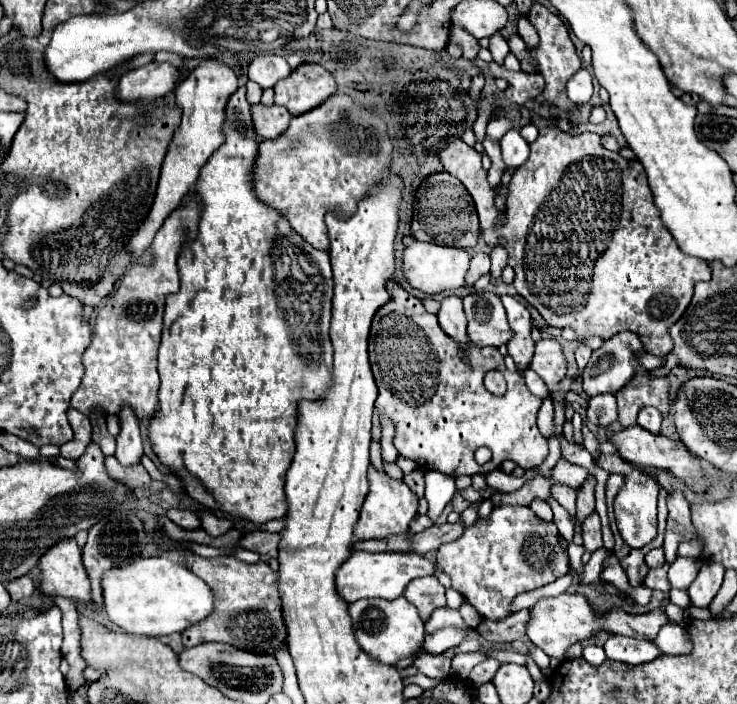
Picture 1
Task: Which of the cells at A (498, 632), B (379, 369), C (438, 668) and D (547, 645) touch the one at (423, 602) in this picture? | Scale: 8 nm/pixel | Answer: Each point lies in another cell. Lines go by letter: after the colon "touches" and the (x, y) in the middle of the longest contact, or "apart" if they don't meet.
A: apart
B: apart
C: apart
D: apart

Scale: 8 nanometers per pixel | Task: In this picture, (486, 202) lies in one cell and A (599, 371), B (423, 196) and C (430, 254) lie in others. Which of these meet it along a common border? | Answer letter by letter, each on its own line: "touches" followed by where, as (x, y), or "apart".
A: touches (634, 333)
B: touches (469, 194)
C: apart

